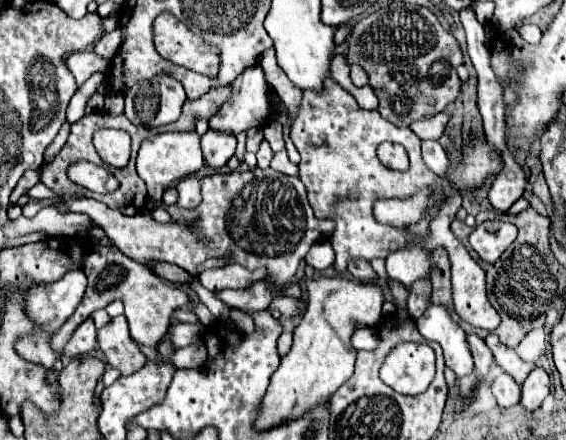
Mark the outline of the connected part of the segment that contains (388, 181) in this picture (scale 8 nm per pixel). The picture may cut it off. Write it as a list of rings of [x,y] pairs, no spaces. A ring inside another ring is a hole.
[[[326,78],[326,92],[304,92],[300,110],[292,122],[290,140],[302,156],[298,166],[300,180],[306,186],[314,216],[336,222],[330,236],[336,254],[336,270],[346,274],[346,264],[352,258],[386,258],[408,242],[408,232],[384,226],[376,222],[372,214],[372,204],[376,200],[406,198],[436,182],[436,174],[422,160],[420,138],[408,126],[394,126],[376,110],[362,110],[350,92],[332,78]],[[382,142],[396,142],[406,148],[410,160],[408,170],[396,172],[382,166],[376,156],[376,148]]]

